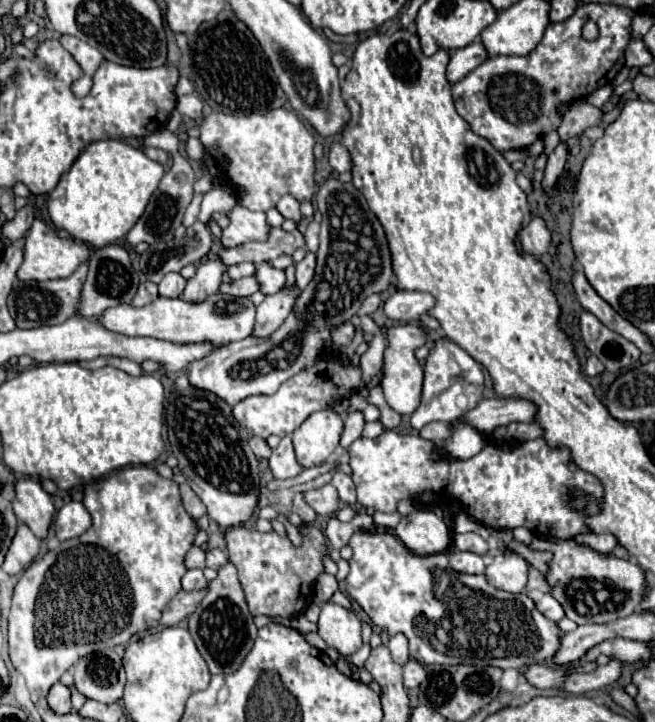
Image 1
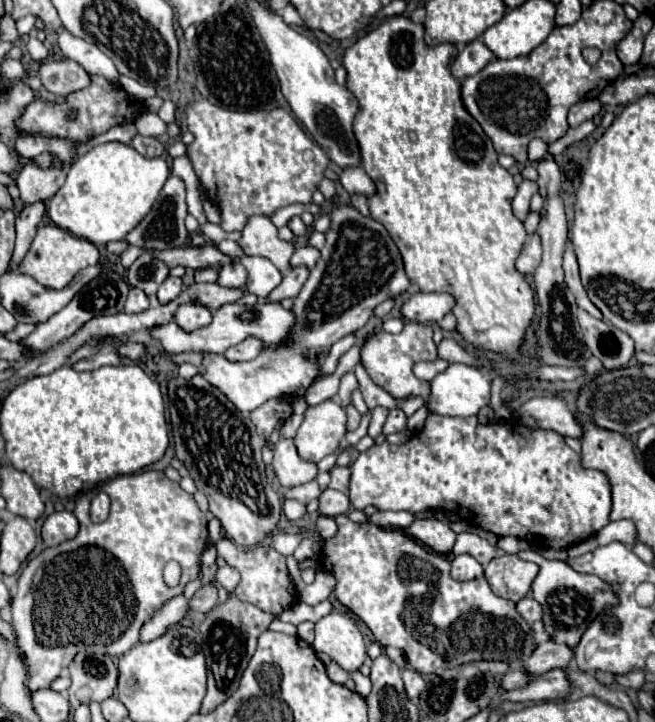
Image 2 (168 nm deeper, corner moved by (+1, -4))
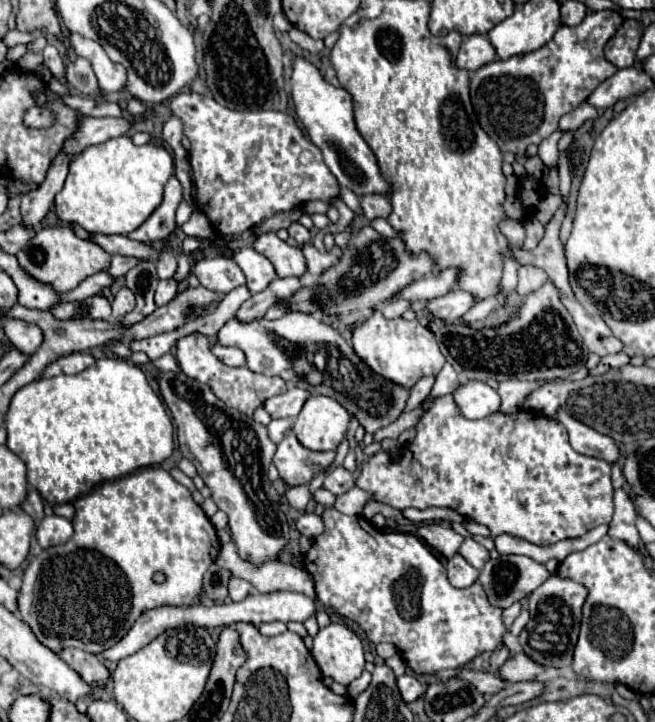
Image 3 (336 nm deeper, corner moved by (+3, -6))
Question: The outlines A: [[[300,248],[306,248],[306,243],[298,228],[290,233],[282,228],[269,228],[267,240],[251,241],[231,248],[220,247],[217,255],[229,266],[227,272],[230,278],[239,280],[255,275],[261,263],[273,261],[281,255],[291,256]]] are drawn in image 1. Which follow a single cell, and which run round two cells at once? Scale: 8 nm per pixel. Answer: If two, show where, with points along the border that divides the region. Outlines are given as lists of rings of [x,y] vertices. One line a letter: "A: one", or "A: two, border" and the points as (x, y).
A: two, border (229, 266), (243, 261), (251, 261), (256, 266)

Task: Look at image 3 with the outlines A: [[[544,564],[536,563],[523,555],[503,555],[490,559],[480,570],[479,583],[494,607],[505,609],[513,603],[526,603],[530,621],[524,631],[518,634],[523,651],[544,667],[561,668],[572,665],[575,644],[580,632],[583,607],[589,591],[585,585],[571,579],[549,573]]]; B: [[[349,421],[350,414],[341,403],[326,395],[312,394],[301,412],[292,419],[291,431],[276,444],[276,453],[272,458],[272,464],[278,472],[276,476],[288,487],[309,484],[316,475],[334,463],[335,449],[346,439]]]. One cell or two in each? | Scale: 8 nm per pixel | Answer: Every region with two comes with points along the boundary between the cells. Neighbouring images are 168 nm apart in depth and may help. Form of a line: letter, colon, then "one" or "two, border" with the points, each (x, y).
A: two, border (552, 574), (538, 586), (526, 599)
B: two, border (290, 431), (303, 446), (311, 450), (332, 450), (334, 452)

